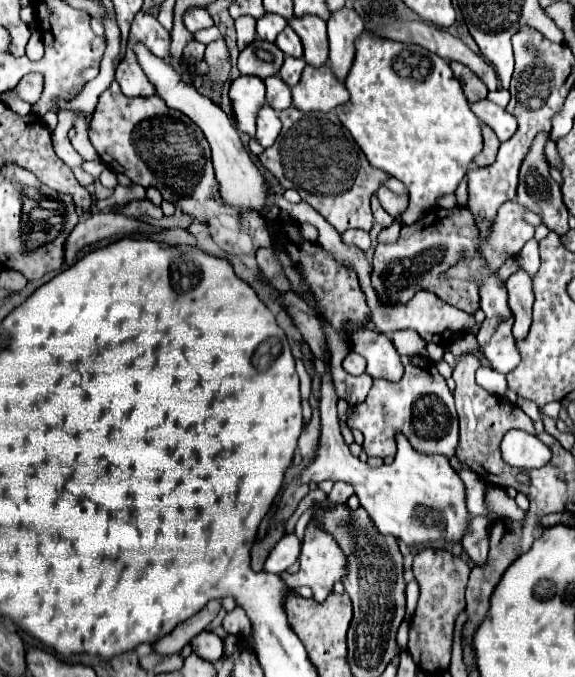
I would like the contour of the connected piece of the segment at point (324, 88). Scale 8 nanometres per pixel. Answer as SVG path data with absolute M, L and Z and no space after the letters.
M307 64L303 68L299 84L293 86L293 104L303 112L329 112L335 106L345 104L347 100L349 90L345 88L345 82L333 74L329 64L323 64L319 68Z

